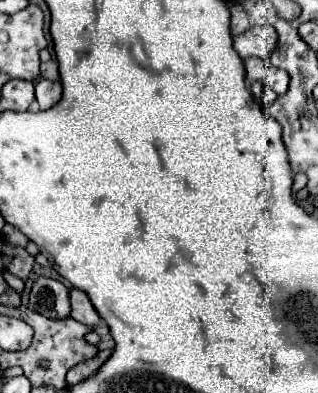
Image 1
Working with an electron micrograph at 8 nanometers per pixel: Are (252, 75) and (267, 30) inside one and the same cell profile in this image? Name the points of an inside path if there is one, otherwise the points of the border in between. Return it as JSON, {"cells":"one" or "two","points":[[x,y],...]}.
{"cells":"two","points":[[244,60],[250,59],[251,57],[267,58]]}

